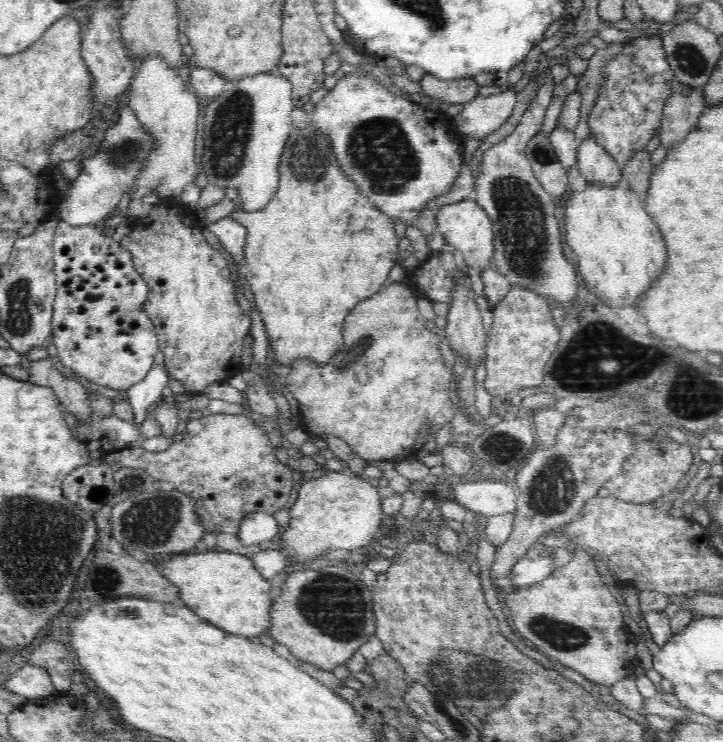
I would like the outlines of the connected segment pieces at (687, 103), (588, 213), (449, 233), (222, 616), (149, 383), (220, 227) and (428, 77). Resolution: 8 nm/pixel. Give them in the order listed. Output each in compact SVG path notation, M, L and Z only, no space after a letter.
M690 89L687 94L672 94L664 105L659 138L667 150L669 146L679 143L694 128L706 108L700 90Z
M580 184L578 193L574 193L564 210L564 226L568 247L578 257L577 263L583 282L587 286L590 297L605 298L612 308L636 306L640 294L658 278L664 270L666 262L666 246L662 242L662 234L656 223L643 208L643 195L632 190L616 189L606 186Z
M472 197L465 198L456 204L448 204L437 211L436 223L438 230L443 235L444 242L450 248L455 248L462 252L467 268L467 274L471 278L471 289L476 296L485 302L484 285L481 281L481 272L488 265L493 264L495 236L492 222L489 215L475 202Z
M235 551L204 553L176 553L161 562L159 572L179 587L178 603L186 604L202 618L222 630L248 639L256 639L270 626L272 586L254 568L251 557Z
M152 364L148 374L144 376L142 382L130 386L126 391L126 398L132 406L134 414L134 424L138 427L146 420L148 408L154 401L160 401L162 390L168 386L168 373L164 366Z
M232 217L218 220L206 226L206 231L213 232L220 240L220 246L225 249L225 253L230 262L235 261L240 267L240 261L244 260L244 248L247 238L246 227L239 224Z
M430 73L423 76L421 85L426 95L450 104L466 104L474 100L480 87L472 77L445 81Z

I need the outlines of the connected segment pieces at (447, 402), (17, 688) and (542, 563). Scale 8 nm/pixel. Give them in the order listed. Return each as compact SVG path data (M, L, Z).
M388 282L384 288L370 298L359 302L355 309L352 309L349 316L345 319L344 330L344 348L340 350L340 354L336 354L336 358L332 358L332 362L328 361L326 365L312 364L310 360L292 361L288 367L289 373L285 373L283 385L286 386L293 397L296 398L299 404L299 417L303 423L299 423L308 434L317 437L317 434L332 434L341 438L352 450L364 461L378 461L388 460L398 462L397 459L412 459L415 454L414 444L418 440L418 434L422 428L433 428L433 430L440 430L442 426L446 426L448 422L452 422L452 418L456 416L456 408L454 402L450 397L450 384L452 384L452 368L449 368L444 363L444 358L440 353L440 343L442 340L433 333L426 329L426 322L420 314L416 305L416 294L410 289L410 286L404 282Z
M29 665L20 667L2 688L20 694L27 700L51 698L56 694L49 674L43 669Z
M530 548L526 556L519 558L511 572L511 584L516 588L535 585L552 574L552 556L542 548Z

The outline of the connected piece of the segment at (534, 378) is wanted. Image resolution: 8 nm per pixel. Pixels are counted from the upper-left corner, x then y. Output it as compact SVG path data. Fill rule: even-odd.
M518 285L492 309L494 322L489 330L483 370L476 383L481 383L492 396L511 395L544 382L544 365L560 342L559 320L553 316L545 298Z

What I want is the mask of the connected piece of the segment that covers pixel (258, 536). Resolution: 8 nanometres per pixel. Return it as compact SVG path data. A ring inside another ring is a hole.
M258 511L240 521L239 532L235 535L243 546L258 546L260 542L272 540L281 530L273 514Z

